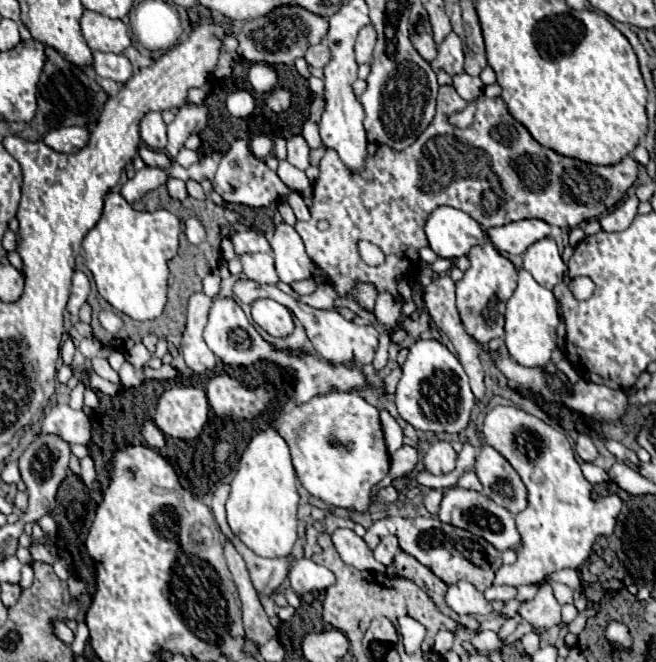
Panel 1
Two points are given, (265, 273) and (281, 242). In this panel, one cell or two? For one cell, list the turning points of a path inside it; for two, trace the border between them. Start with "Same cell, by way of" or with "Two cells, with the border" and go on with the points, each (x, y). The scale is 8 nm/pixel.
Two cells, with the border (273, 253), (275, 260), (275, 269), (278, 273), (279, 279), (281, 280), (281, 283)

